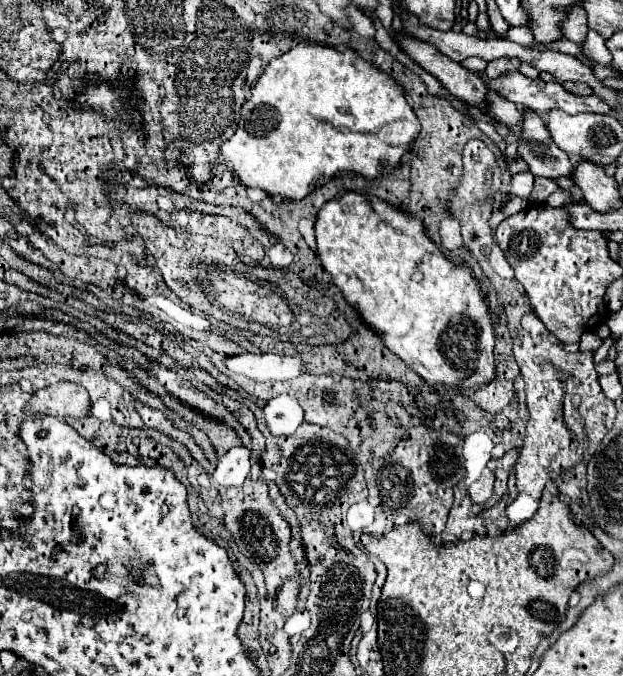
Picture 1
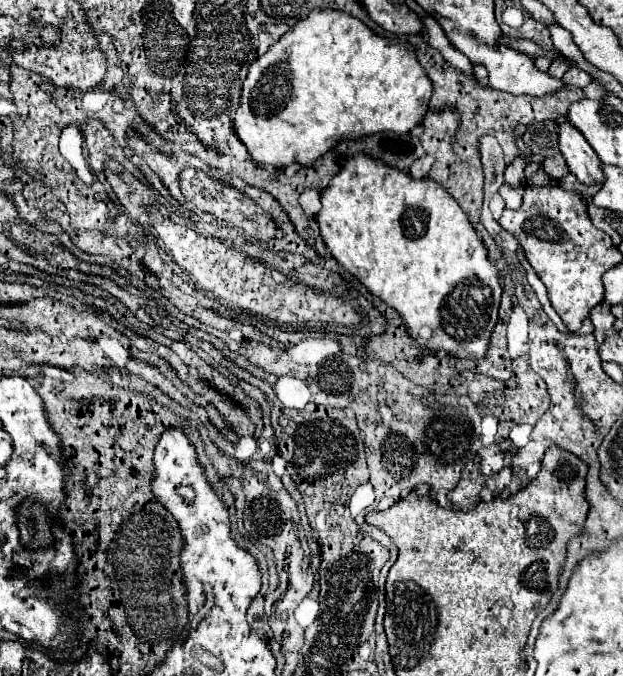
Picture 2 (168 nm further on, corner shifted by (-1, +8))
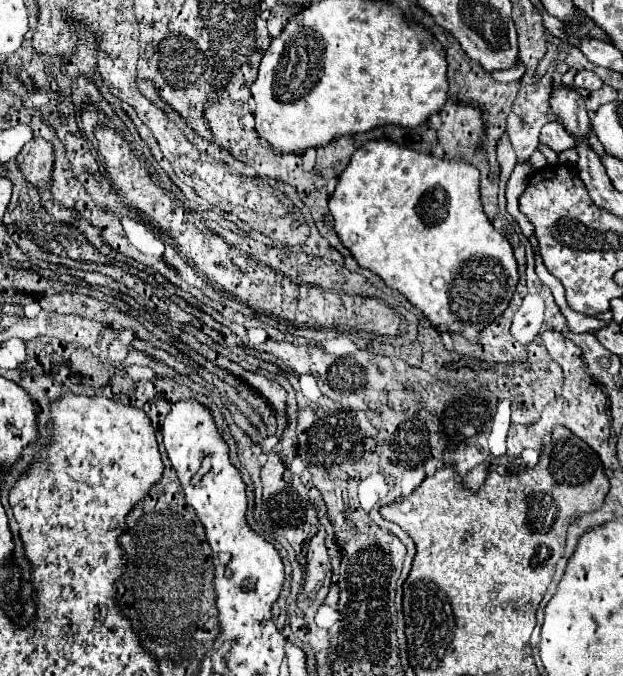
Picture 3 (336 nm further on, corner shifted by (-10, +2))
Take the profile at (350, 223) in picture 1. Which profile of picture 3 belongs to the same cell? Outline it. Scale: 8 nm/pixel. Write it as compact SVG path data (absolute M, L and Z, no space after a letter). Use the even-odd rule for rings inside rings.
M381 138L381 140L369 140L367 144L363 144L353 156L349 166L343 170L343 174L339 176L339 184L333 192L333 196L329 198L329 210L333 214L335 220L335 230L341 238L341 242L351 250L355 262L375 274L379 274L385 284L393 290L399 290L413 306L417 306L429 320L433 326L437 326L439 330L449 330L449 332L459 332L463 334L467 340L475 342L479 332L491 324L507 306L509 300L515 292L515 286L519 282L519 274L517 274L517 262L513 256L513 248L507 240L507 236L501 230L495 230L493 224L489 222L487 214L483 212L481 200L479 200L479 170L469 164L463 158L437 158L433 154L423 154L423 152L415 152L409 150L401 144L395 144L393 140Z

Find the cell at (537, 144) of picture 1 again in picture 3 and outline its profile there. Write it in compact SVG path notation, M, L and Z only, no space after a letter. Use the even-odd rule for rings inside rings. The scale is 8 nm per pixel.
M557 120L545 124L545 128L541 130L539 140L541 140L541 144L549 146L549 148L555 150L555 152L563 152L563 150L575 146L575 140L571 140L569 132L567 132L567 130L563 128L563 124L559 124Z

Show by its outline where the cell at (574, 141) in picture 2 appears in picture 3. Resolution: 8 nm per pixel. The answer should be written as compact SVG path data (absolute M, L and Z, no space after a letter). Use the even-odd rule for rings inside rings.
M553 86L549 94L551 110L557 114L557 118L563 120L563 126L573 138L587 140L589 136L589 114L583 104L583 96L575 88L567 86Z

